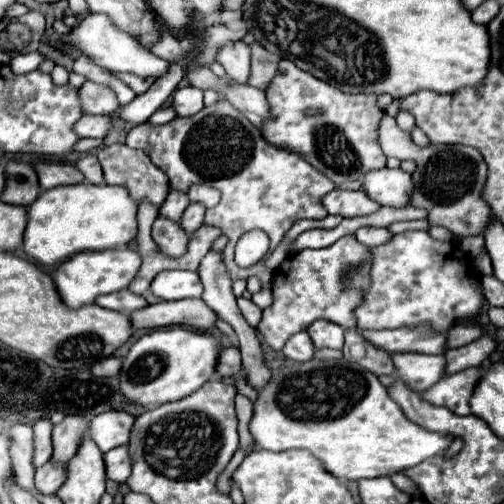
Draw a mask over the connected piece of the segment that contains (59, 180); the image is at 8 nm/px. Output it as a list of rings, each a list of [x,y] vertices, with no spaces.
[[[37,162],[35,170],[37,170],[37,176],[39,176],[39,182],[41,182],[43,190],[51,190],[51,188],[63,186],[63,184],[81,184],[81,182],[85,182],[85,176],[73,164]]]

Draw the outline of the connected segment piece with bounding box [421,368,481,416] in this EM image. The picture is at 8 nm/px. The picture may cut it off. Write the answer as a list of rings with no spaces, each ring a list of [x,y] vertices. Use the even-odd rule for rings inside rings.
[[[469,368],[459,374],[443,376],[429,390],[421,392],[421,400],[431,402],[433,406],[445,406],[459,416],[467,416],[469,412],[469,396],[481,376],[481,368]]]

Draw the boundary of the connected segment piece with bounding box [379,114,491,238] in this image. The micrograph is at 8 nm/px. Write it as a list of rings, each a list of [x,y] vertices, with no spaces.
[[[385,114],[379,126],[379,142],[385,156],[409,158],[415,162],[417,168],[413,172],[413,192],[409,204],[427,210],[429,224],[445,226],[459,238],[481,234],[487,228],[491,220],[491,208],[481,198],[487,180],[487,164],[477,148],[461,144],[417,146],[411,140],[411,134],[401,130],[395,118],[389,114]]]

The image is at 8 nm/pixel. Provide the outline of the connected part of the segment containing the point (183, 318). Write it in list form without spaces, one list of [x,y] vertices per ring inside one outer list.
[[[185,298],[173,302],[159,302],[135,310],[131,316],[133,328],[163,328],[163,326],[189,326],[207,332],[215,328],[217,314],[201,298]]]

